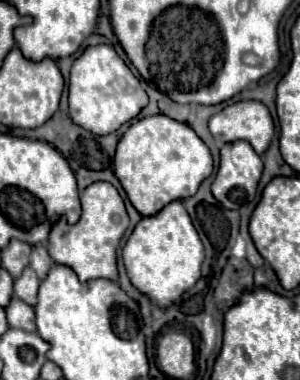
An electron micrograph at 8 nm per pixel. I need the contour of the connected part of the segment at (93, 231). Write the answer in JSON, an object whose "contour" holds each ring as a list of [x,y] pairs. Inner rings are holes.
{"contour":[[[96,181],[88,185],[82,195],[82,215],[78,223],[70,225],[66,219],[60,219],[54,223],[48,239],[48,253],[54,259],[54,263],[68,265],[74,269],[74,273],[80,277],[80,281],[88,279],[112,279],[118,281],[118,269],[116,269],[116,247],[128,229],[128,213],[124,207],[124,199],[120,197],[118,189],[112,183],[106,181]]]}

